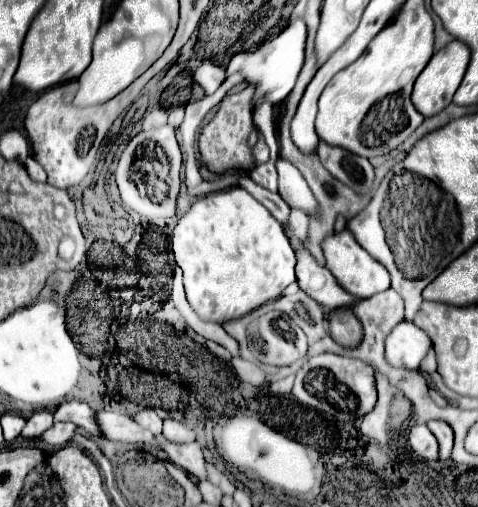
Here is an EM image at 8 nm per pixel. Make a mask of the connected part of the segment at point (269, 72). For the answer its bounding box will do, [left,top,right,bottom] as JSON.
[228,18,306,106]

